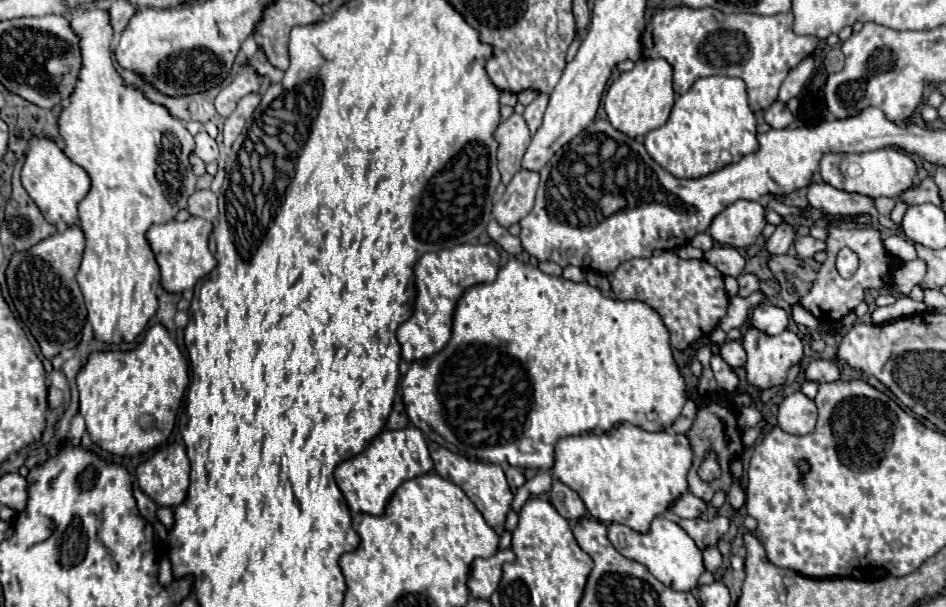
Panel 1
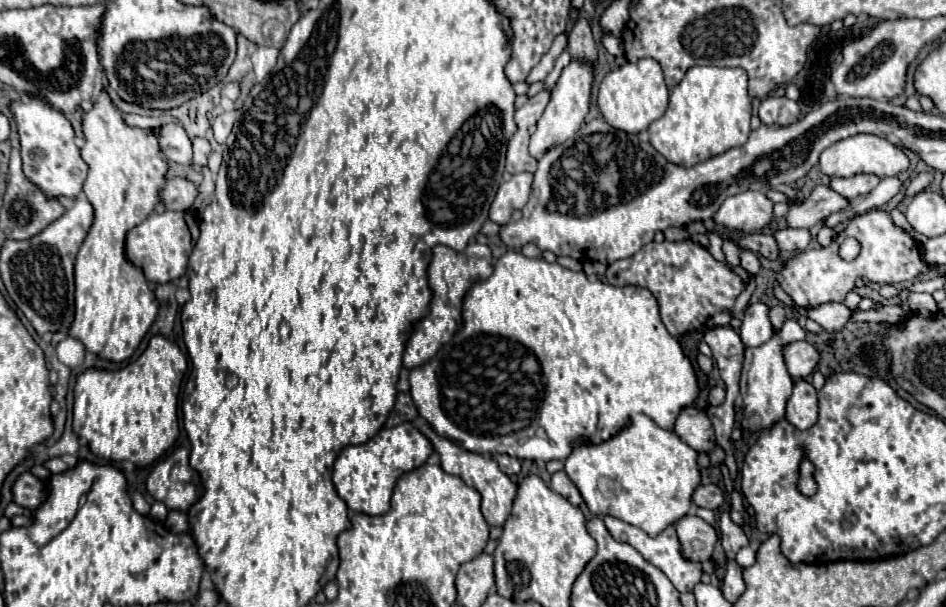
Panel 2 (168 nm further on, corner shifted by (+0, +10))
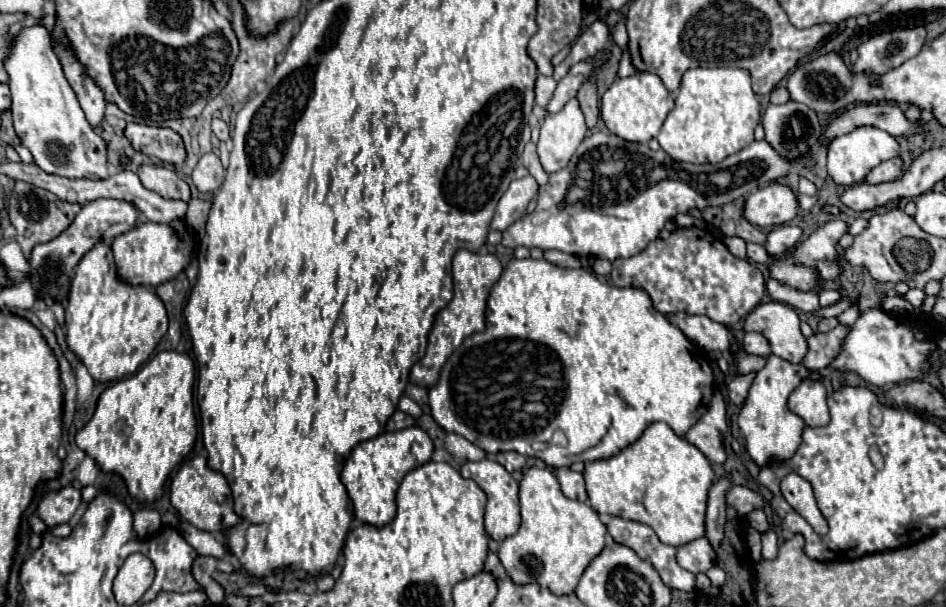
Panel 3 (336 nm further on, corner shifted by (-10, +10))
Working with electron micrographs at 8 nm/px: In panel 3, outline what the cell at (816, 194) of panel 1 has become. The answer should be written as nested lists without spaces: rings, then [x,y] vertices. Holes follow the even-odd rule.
[[[894,157],[888,159],[884,163],[880,163],[876,169],[872,169],[872,173],[866,177],[866,183],[884,183],[884,181],[894,181],[896,177],[902,175],[902,157]]]

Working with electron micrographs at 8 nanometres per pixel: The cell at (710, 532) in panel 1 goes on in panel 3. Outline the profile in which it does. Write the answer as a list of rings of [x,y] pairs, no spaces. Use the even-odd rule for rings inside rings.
[[[700,537],[688,545],[682,545],[676,549],[676,561],[682,569],[690,573],[708,571],[716,561],[716,551],[712,545],[708,545],[706,537]]]

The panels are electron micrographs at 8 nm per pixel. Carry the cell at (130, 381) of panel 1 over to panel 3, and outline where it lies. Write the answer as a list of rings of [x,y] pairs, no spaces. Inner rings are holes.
[[[162,351],[150,363],[146,363],[138,373],[116,381],[108,387],[100,399],[92,419],[78,431],[76,445],[96,461],[96,465],[104,473],[116,473],[124,479],[126,489],[132,499],[140,503],[152,503],[162,497],[164,483],[170,473],[184,461],[184,457],[194,449],[194,441],[198,435],[194,403],[194,363],[188,355],[180,355],[176,351]]]

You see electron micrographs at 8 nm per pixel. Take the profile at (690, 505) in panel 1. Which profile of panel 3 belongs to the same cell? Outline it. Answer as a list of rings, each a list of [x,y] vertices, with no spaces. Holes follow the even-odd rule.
[[[734,485],[728,491],[728,505],[732,505],[740,515],[748,515],[754,509],[764,509],[764,499],[756,491],[748,487]]]

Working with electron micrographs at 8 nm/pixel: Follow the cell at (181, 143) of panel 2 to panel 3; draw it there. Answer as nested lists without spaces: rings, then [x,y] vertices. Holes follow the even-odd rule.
[[[128,123],[124,135],[136,151],[148,157],[158,157],[160,161],[170,163],[174,167],[184,163],[184,143],[180,135],[172,129]]]

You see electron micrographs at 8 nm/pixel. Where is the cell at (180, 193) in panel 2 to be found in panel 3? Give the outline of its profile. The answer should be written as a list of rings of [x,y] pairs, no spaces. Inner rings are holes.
[[[140,165],[138,177],[146,189],[156,191],[162,197],[190,201],[190,187],[174,169],[160,165]]]

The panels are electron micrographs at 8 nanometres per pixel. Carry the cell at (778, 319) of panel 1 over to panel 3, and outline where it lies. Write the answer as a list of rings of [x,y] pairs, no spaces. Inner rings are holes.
[[[746,333],[742,349],[750,355],[764,355],[764,357],[770,355],[770,345],[768,341],[764,341],[764,337],[760,337],[760,333]]]

